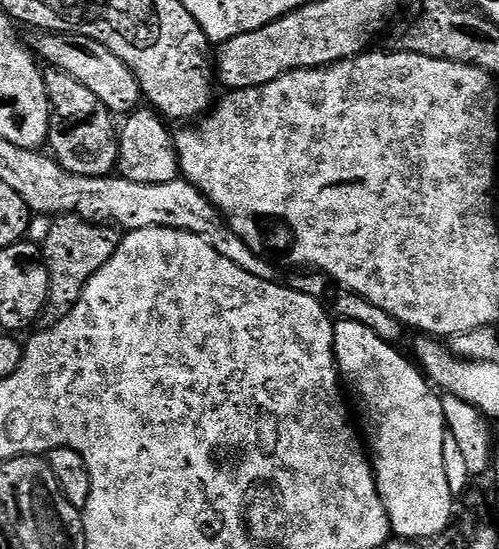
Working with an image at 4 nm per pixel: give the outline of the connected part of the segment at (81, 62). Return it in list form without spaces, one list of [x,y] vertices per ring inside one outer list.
[[[40,31],[35,36],[32,45],[30,41],[31,52],[45,66],[72,76],[90,91],[94,91],[113,115],[127,115],[141,108],[142,94],[134,71],[130,71],[130,67],[126,67],[126,63],[122,63],[122,59],[118,59],[110,47],[102,47],[102,43],[77,33]]]

